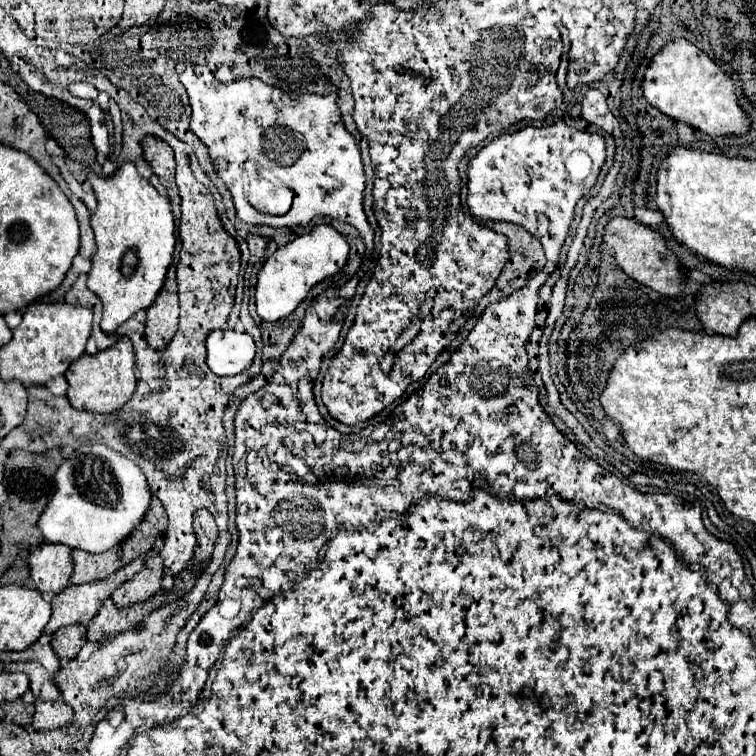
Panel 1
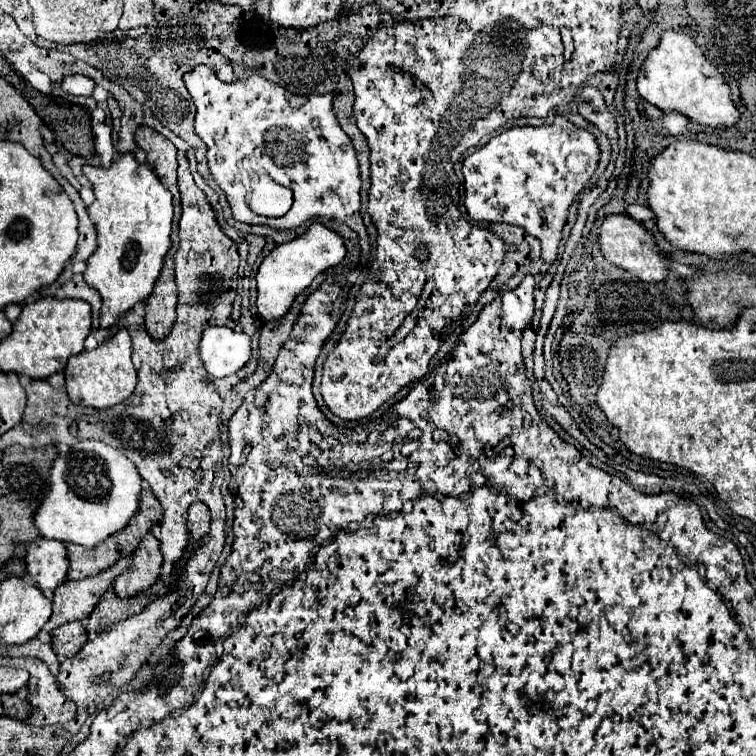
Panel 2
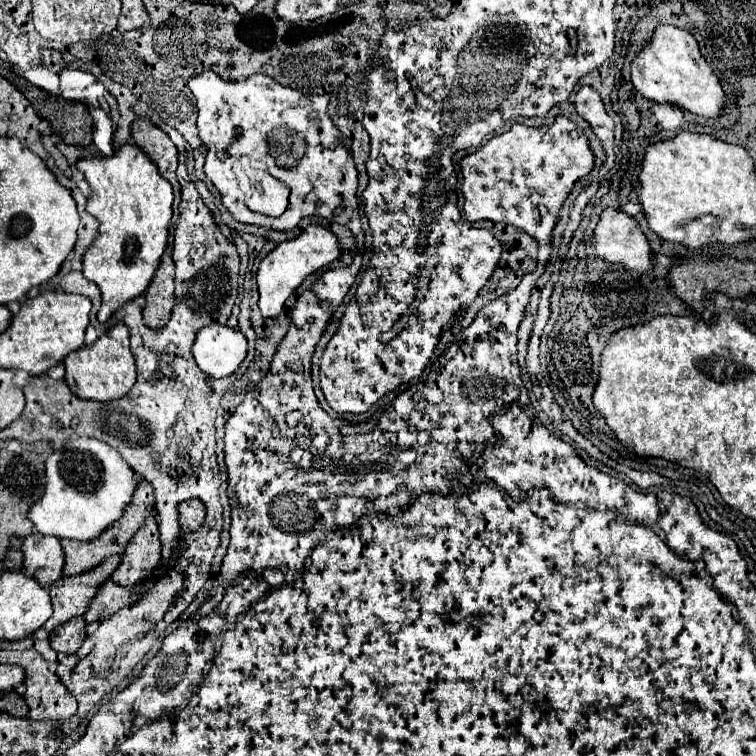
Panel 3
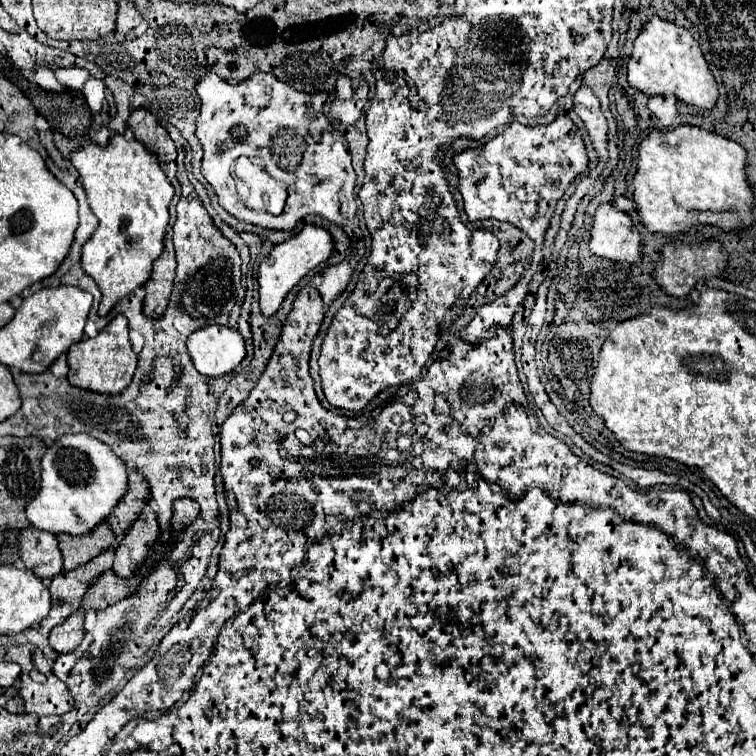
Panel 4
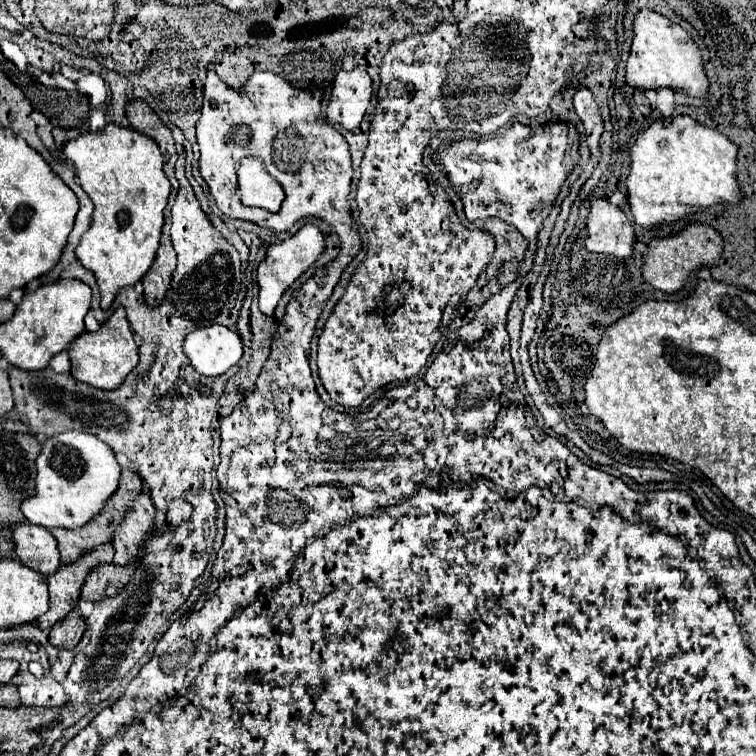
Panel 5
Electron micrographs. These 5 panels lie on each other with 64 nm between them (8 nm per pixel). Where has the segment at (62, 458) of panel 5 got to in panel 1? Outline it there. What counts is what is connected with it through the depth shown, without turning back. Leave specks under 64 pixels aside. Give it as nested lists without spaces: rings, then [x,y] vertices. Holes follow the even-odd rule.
[[[84,444],[76,448],[56,470],[54,482],[56,492],[38,520],[44,538],[92,554],[110,550],[128,538],[150,508],[150,488],[142,470],[104,444]]]

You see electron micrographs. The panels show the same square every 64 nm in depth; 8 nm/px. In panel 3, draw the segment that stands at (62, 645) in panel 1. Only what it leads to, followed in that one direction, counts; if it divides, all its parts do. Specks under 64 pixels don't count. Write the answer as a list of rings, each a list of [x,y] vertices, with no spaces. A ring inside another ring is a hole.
[[[74,616],[72,620],[68,620],[68,624],[60,624],[60,628],[54,628],[50,632],[50,646],[58,654],[74,654],[86,638],[84,626],[84,616]]]

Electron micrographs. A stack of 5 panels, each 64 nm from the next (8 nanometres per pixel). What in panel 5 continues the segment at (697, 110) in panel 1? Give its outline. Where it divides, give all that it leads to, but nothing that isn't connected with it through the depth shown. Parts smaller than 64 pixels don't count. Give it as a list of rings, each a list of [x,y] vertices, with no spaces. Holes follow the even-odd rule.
[[[642,8],[634,16],[634,42],[626,66],[626,82],[636,88],[682,88],[690,96],[704,96],[708,88],[708,78],[704,74],[702,58],[698,46],[688,40],[682,26],[674,24],[666,16]]]

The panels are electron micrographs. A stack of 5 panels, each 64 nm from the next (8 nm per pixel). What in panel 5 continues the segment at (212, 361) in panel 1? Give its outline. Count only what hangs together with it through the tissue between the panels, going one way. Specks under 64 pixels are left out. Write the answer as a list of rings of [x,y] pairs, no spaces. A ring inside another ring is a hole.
[[[220,324],[190,332],[182,348],[192,368],[202,376],[220,376],[242,356],[240,336]]]

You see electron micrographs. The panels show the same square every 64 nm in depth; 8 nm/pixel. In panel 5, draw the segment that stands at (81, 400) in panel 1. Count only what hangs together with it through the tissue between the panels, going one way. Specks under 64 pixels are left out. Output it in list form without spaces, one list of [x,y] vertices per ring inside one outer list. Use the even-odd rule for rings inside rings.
[[[120,306],[96,332],[82,332],[70,346],[70,362],[72,362],[72,376],[80,382],[86,382],[94,388],[114,390],[118,388],[130,370],[138,364],[138,344],[130,330],[130,322],[126,318],[124,308]]]

